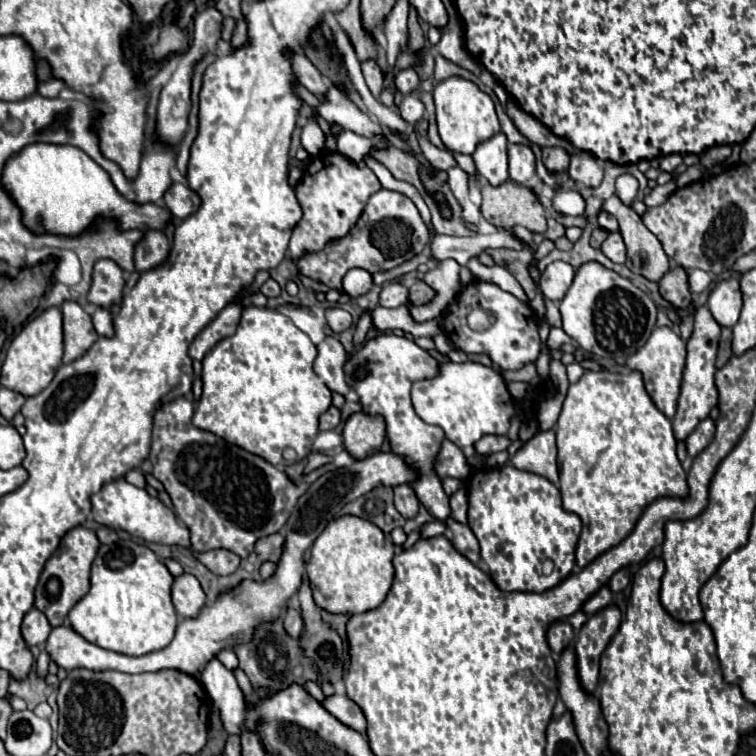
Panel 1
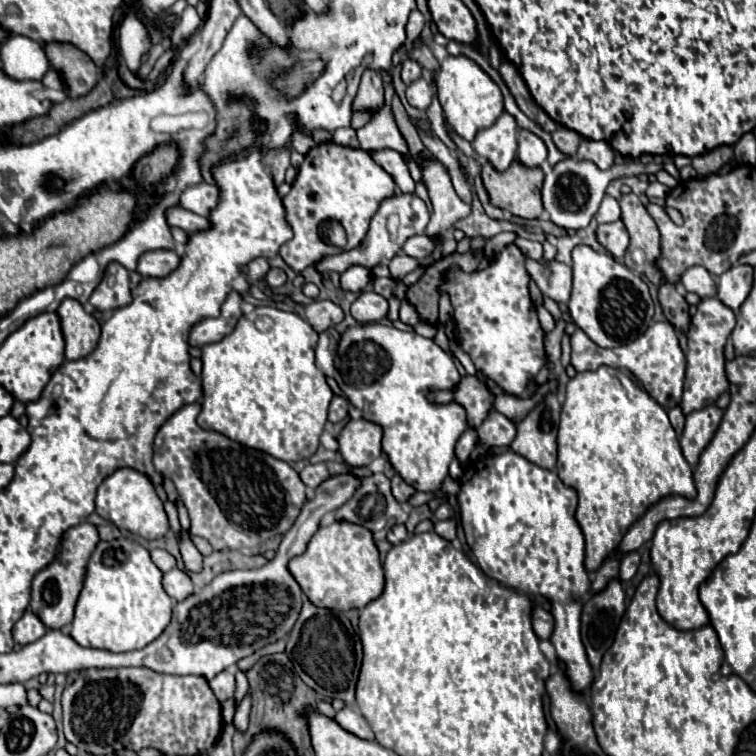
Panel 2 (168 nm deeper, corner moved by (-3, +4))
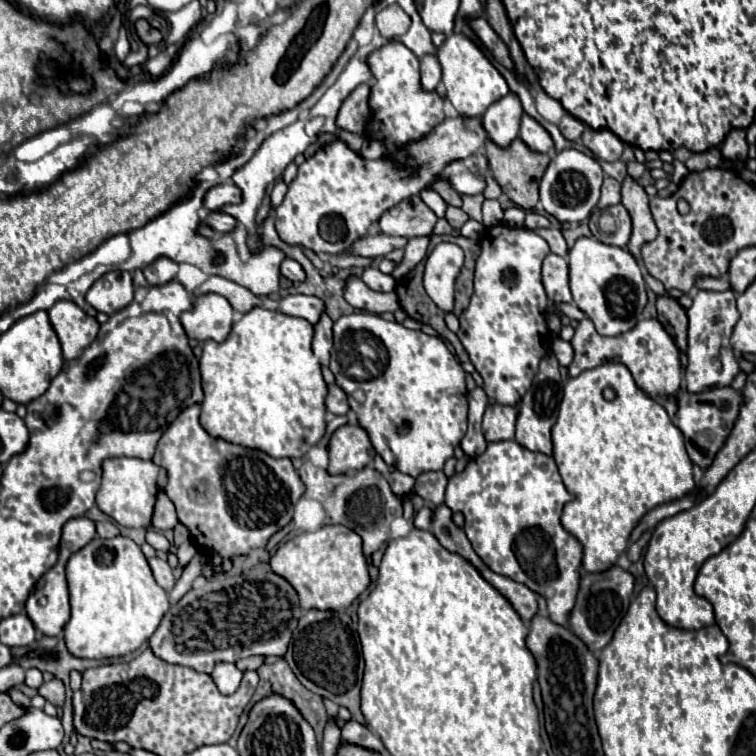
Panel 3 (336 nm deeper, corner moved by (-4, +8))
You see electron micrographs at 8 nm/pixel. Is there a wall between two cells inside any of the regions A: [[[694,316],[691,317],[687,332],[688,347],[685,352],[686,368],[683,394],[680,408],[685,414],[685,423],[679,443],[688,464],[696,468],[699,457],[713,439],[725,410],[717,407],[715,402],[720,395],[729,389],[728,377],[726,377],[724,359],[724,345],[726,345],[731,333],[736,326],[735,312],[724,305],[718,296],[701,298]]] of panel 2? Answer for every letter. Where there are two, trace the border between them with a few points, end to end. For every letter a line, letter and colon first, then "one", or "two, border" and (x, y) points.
A: two, border (714, 404), (708, 404), (692, 410), (685, 415)

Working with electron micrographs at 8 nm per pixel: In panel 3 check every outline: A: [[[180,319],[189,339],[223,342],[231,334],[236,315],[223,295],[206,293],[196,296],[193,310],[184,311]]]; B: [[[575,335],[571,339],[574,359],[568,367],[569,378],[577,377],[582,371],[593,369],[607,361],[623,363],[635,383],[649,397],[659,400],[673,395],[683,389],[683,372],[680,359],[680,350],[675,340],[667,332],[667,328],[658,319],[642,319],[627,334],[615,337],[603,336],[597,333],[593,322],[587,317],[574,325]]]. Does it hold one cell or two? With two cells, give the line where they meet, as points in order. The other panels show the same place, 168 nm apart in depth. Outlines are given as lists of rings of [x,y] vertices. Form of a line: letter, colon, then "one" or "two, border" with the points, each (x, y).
A: one
B: one

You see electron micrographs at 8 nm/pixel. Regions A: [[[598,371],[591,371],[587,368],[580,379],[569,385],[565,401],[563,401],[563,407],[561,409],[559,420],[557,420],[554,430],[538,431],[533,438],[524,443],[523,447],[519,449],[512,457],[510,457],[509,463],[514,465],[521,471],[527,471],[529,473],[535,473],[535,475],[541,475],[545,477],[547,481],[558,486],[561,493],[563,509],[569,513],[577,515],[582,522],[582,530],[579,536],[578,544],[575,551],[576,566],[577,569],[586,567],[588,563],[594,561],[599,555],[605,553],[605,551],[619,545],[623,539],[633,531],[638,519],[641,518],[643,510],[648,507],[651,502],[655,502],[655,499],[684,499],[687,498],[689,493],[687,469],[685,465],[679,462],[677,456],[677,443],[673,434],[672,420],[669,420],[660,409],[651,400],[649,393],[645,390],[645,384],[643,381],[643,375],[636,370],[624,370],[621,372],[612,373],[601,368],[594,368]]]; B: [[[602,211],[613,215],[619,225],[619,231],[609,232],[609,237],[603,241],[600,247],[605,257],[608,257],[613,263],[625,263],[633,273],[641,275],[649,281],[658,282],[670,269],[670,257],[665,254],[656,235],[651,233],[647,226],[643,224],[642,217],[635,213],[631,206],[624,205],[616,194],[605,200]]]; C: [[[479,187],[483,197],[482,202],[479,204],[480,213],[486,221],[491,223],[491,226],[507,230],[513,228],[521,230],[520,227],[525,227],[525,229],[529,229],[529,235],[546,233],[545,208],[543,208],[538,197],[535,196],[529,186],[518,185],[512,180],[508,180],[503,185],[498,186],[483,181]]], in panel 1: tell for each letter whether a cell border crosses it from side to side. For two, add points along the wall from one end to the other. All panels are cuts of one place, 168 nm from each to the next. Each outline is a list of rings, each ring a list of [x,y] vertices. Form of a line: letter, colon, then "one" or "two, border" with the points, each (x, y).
A: two, border (554, 430), (557, 449), (558, 485)
B: two, border (619, 232), (624, 242), (625, 262)
C: one

